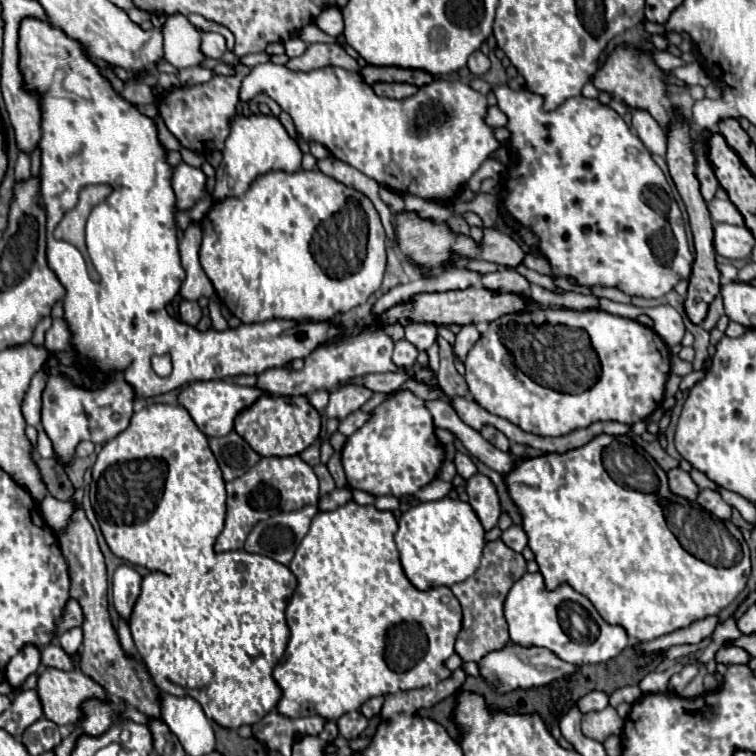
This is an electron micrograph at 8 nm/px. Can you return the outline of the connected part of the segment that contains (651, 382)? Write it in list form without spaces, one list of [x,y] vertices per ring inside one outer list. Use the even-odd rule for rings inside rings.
[[[534,309],[534,311],[520,311],[520,313],[508,313],[502,315],[498,321],[490,321],[488,331],[484,331],[478,339],[478,343],[470,349],[466,357],[466,383],[480,407],[484,407],[488,413],[508,419],[510,423],[518,425],[522,431],[540,435],[540,437],[560,437],[574,429],[584,429],[596,421],[620,421],[626,425],[632,425],[636,421],[648,419],[662,403],[664,399],[664,387],[670,375],[670,349],[668,345],[646,325],[640,325],[634,319],[610,315],[602,309]]]

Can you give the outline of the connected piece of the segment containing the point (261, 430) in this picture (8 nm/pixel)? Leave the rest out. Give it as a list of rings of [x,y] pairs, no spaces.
[[[262,395],[250,409],[238,413],[234,431],[262,457],[298,455],[310,447],[320,433],[320,415],[306,397],[272,397]]]

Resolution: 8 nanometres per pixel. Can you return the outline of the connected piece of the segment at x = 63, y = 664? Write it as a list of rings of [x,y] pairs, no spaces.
[[[52,643],[52,645],[46,645],[42,647],[42,665],[44,667],[56,667],[56,669],[62,669],[62,671],[72,671],[76,665],[78,665],[78,659],[72,659],[68,657],[60,645]]]

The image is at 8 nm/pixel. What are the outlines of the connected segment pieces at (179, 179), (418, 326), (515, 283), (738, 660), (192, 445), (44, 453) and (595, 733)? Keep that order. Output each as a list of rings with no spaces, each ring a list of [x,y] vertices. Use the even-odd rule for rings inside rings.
[[[180,163],[174,169],[172,187],[176,193],[178,209],[190,209],[196,201],[200,201],[206,195],[206,175],[198,167]]]
[[[410,323],[406,325],[406,339],[418,351],[428,351],[436,339],[436,327],[432,323]]]
[[[512,269],[482,275],[482,285],[496,293],[530,293],[530,283]]]
[[[722,647],[716,651],[716,663],[744,665],[748,659],[750,659],[750,655],[740,647]]]
[[[150,405],[132,415],[130,425],[110,439],[92,467],[90,501],[102,535],[112,553],[132,565],[166,575],[206,573],[216,563],[214,541],[224,527],[226,488],[222,471],[208,447],[206,435],[180,405]]]
[[[43,429],[38,430],[37,453],[42,458],[54,457],[52,442],[50,441]]]
[[[614,707],[586,713],[582,717],[582,733],[600,743],[604,743],[610,735],[622,735],[622,725],[624,725],[624,719],[616,713]]]

